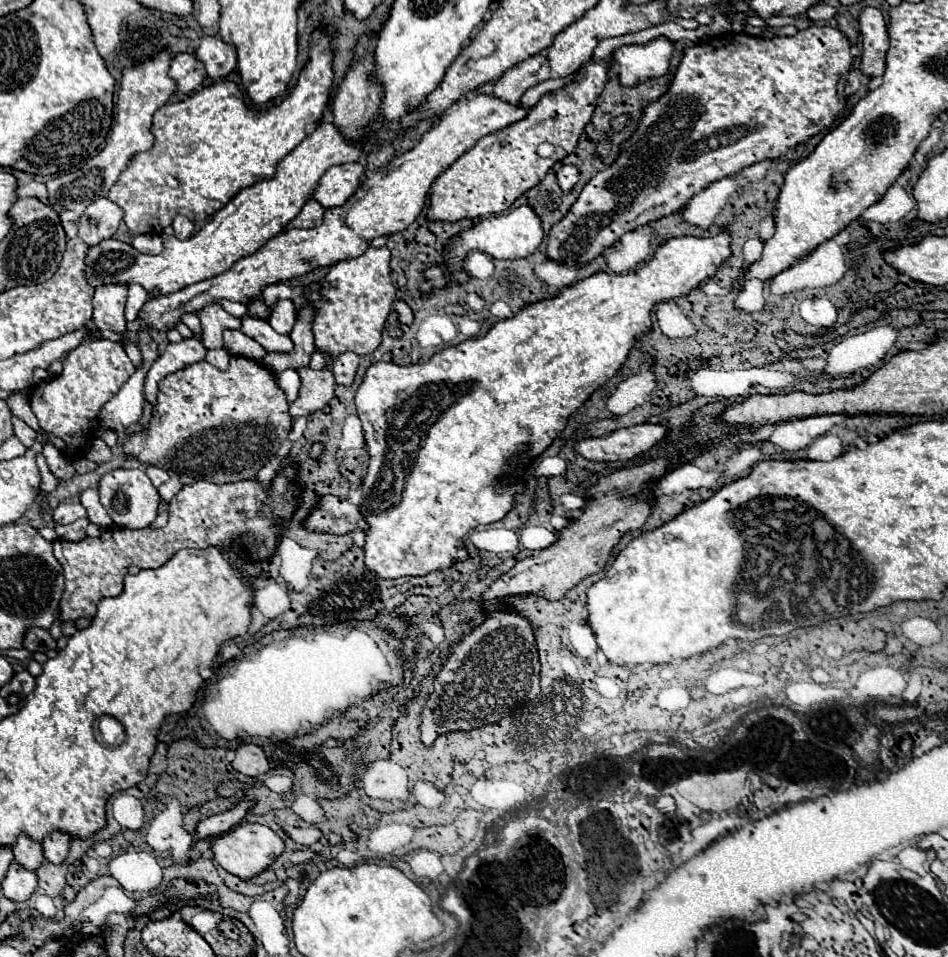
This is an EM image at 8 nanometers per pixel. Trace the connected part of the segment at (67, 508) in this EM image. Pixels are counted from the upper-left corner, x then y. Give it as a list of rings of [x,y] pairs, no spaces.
[[[69,502],[69,504],[59,504],[55,510],[53,510],[53,522],[55,524],[71,524],[75,522],[77,518],[85,516],[85,508],[79,504],[79,502]]]

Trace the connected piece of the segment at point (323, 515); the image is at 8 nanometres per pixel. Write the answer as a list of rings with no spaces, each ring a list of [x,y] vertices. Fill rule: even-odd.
[[[319,496],[317,504],[311,508],[307,518],[301,522],[309,532],[355,532],[369,528],[365,524],[365,518],[361,516],[361,510],[351,504],[349,500],[337,498],[337,496]]]

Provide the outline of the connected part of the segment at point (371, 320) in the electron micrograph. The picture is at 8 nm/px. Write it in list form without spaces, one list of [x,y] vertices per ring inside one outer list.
[[[369,246],[361,256],[333,264],[325,280],[325,290],[321,292],[327,302],[315,302],[319,306],[319,316],[313,322],[313,334],[319,352],[329,352],[333,356],[355,352],[365,356],[381,344],[381,330],[395,300],[395,288],[389,278],[389,260],[391,252],[387,246]]]

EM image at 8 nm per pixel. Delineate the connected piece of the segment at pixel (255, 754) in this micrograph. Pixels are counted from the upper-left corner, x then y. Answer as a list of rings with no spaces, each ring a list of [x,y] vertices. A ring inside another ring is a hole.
[[[241,744],[235,750],[233,768],[245,776],[263,776],[269,770],[269,762],[263,750],[255,744]]]

